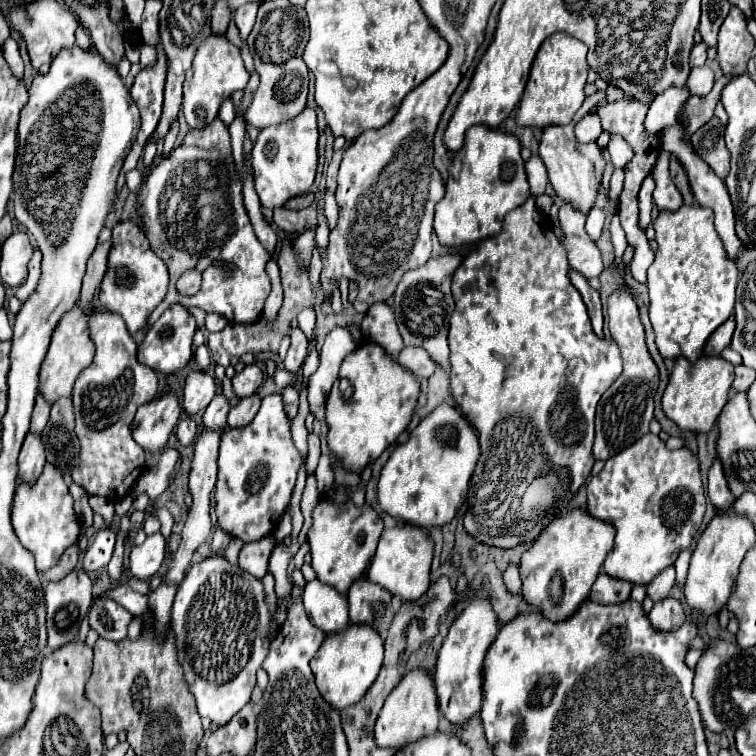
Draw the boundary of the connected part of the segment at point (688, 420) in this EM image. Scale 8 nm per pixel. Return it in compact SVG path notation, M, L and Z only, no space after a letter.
M701 356L697 362L675 358L675 366L663 394L663 412L681 430L709 432L721 408L729 400L731 382L733 382L733 364L729 364L721 356Z

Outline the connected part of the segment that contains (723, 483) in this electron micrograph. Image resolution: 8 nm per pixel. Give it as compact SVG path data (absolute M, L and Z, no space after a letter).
M719 458L713 462L713 466L709 470L709 490L707 492L709 492L709 498L715 504L715 508L721 508L721 512L729 510L735 502L731 490L727 488L727 480L723 476L723 466L721 466Z

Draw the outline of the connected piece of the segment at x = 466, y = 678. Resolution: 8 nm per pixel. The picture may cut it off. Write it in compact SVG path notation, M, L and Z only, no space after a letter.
M475 598L463 612L453 620L449 634L443 640L439 658L435 664L435 690L439 698L439 708L445 718L453 724L465 724L469 718L479 714L481 708L481 684L483 684L483 660L499 632L497 614L487 598Z

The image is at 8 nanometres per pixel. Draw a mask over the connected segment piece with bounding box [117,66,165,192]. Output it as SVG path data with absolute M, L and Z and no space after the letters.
M147 66L135 76L135 82L131 86L131 96L141 112L141 128L139 128L139 134L133 142L129 156L123 162L123 168L121 168L121 174L117 180L117 192L121 186L125 186L127 172L137 168L139 158L143 154L143 148L159 124L161 106L163 106L163 82L165 82L165 68L163 66L161 68Z

